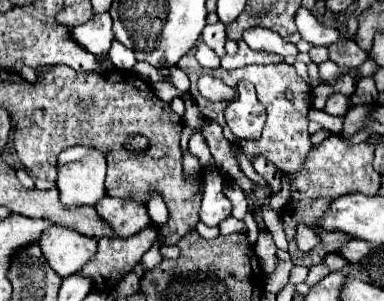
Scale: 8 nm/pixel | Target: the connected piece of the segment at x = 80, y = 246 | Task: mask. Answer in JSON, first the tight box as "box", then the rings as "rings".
{"box":[38,224,98,278],"rings":[[[56,224],[46,228],[38,242],[52,270],[56,270],[56,274],[60,274],[62,278],[80,272],[84,262],[88,262],[96,254],[98,244],[96,238]]]}

